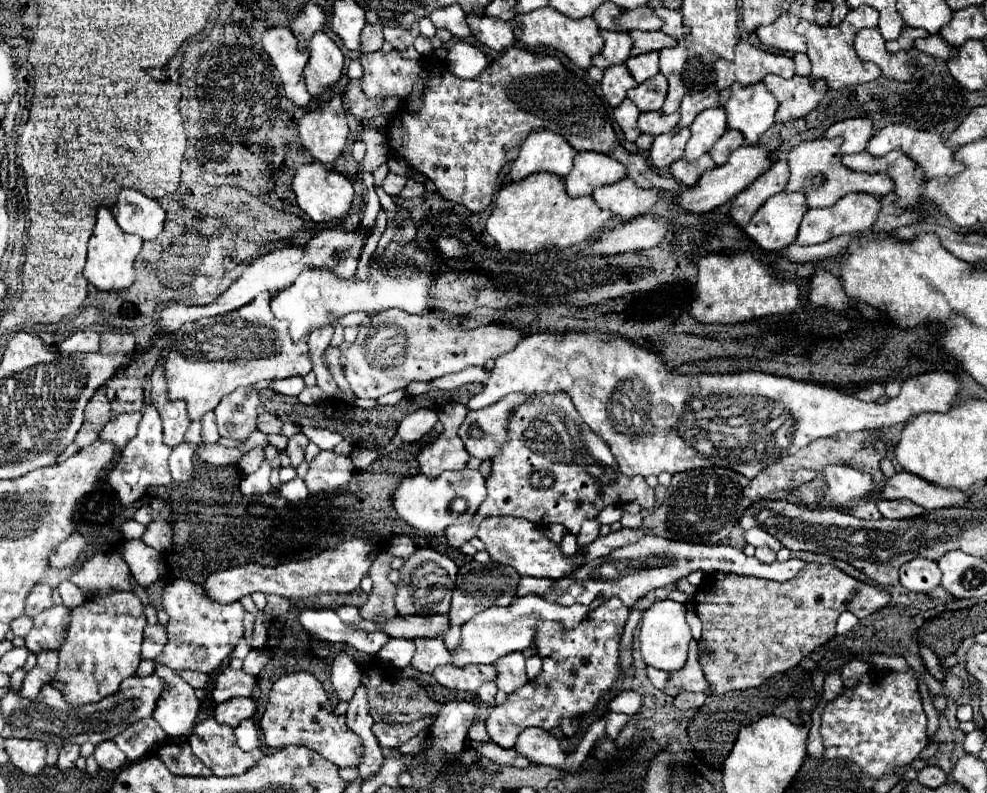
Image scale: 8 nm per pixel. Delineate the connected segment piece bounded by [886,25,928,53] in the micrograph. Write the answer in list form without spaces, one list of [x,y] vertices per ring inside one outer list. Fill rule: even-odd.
[[[904,25],[904,27],[902,27],[902,33],[900,33],[898,39],[894,39],[894,41],[886,41],[886,49],[888,49],[890,53],[902,51],[902,49],[910,49],[912,43],[914,43],[914,39],[918,39],[918,37],[928,37],[928,33],[926,33],[924,29],[914,29],[914,27]]]

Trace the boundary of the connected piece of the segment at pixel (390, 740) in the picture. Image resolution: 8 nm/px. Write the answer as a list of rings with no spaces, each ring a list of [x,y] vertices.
[[[420,719],[420,721],[412,721],[412,723],[384,723],[378,721],[372,725],[372,733],[376,735],[378,743],[382,747],[398,747],[406,741],[410,741],[412,737],[416,737],[422,729],[426,729],[434,719]]]

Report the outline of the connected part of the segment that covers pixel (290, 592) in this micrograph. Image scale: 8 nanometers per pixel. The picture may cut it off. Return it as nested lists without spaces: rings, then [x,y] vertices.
[[[350,539],[338,543],[332,549],[324,549],[318,555],[304,559],[304,561],[290,561],[276,567],[260,567],[260,565],[242,565],[232,567],[226,571],[216,571],[204,583],[206,593],[220,603],[234,603],[240,601],[244,595],[260,593],[276,593],[288,599],[294,597],[312,597],[318,593],[352,593],[360,581],[368,575],[372,561],[376,559],[376,551],[372,541],[368,539]]]

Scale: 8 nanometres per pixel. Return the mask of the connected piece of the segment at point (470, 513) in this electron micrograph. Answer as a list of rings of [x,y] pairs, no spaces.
[[[462,469],[462,471],[444,471],[436,479],[424,475],[406,477],[394,493],[396,513],[412,527],[426,533],[442,533],[452,523],[466,523],[474,517],[480,503],[486,497],[486,485],[480,471]]]

